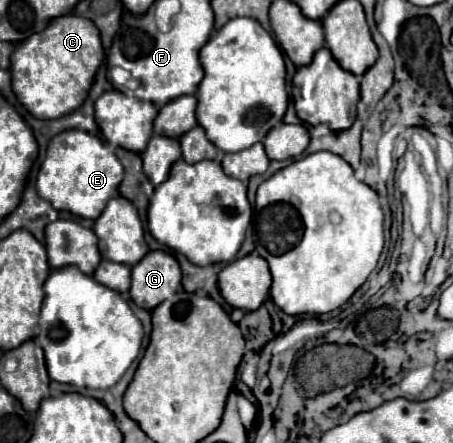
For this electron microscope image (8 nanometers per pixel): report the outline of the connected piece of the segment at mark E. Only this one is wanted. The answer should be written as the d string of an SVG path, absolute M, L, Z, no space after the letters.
M66 130L56 134L46 150L46 160L40 166L36 190L56 210L72 212L80 218L96 220L106 202L118 194L118 186L124 178L124 168L114 152L102 144L98 136L82 130Z

